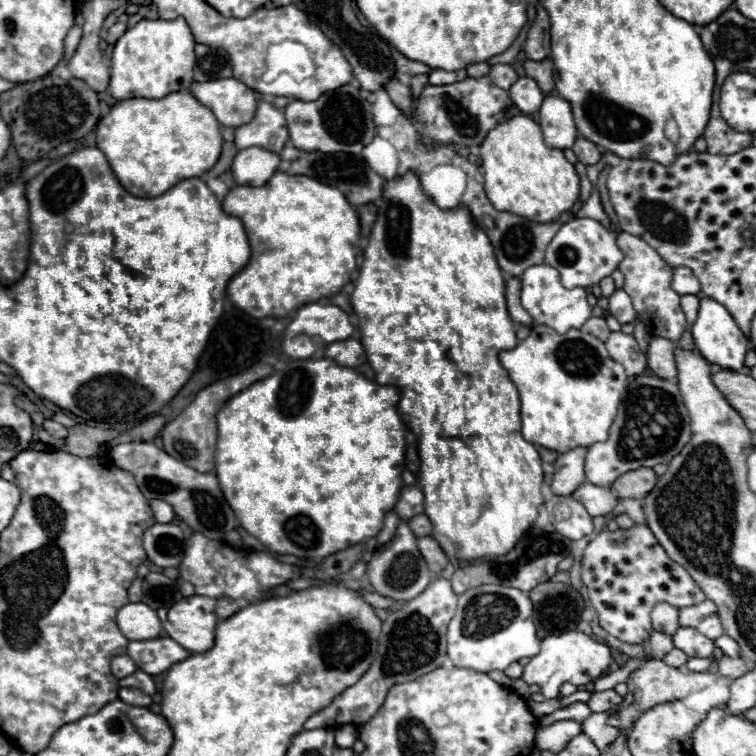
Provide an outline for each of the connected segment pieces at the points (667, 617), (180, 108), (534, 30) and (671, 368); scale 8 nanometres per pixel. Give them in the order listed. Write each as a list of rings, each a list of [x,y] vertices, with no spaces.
[[[657,604],[651,612],[651,622],[653,628],[665,634],[673,634],[679,624],[677,624],[677,608],[673,608],[671,604]]]
[[[173,92],[159,100],[121,100],[97,124],[97,148],[107,156],[123,188],[141,198],[161,196],[173,184],[211,170],[219,160],[221,144],[217,118],[191,92]]]
[[[539,4],[537,6],[537,18],[529,28],[527,42],[525,42],[525,54],[531,60],[545,60],[551,54],[551,44],[549,44],[549,16],[545,8]]]
[[[653,336],[647,348],[647,364],[649,368],[665,380],[671,380],[677,376],[677,368],[675,368],[675,360],[673,360],[673,352],[675,352],[675,342],[665,340],[661,336]]]

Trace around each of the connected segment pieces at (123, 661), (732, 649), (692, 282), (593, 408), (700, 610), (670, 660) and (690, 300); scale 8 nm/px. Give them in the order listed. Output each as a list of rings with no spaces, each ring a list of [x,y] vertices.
[[[115,656],[111,660],[111,670],[113,670],[115,678],[125,678],[125,676],[133,674],[137,670],[137,666],[129,656]]]
[[[725,634],[715,640],[715,646],[719,646],[719,648],[723,650],[723,654],[727,654],[727,656],[739,656],[739,646],[737,646],[737,642],[731,640],[731,638],[725,636]]]
[[[675,268],[675,274],[673,274],[673,282],[671,282],[671,288],[677,292],[677,294],[699,294],[701,288],[699,288],[699,280],[693,276],[693,272],[689,268]]]
[[[535,324],[531,328],[531,334],[523,342],[519,342],[513,350],[503,350],[499,354],[499,360],[519,390],[521,420],[523,420],[521,434],[527,442],[561,454],[579,446],[587,448],[595,442],[607,440],[609,428],[617,416],[621,392],[627,386],[627,374],[625,368],[607,354],[605,344],[601,340],[581,330],[569,330],[565,334],[557,334],[549,326]]]
[[[705,600],[701,604],[695,604],[695,606],[687,606],[687,608],[679,608],[679,624],[681,626],[697,626],[697,620],[709,616],[709,614],[715,614],[715,604]]]
[[[673,648],[673,650],[663,658],[663,662],[665,662],[665,664],[675,666],[675,668],[683,666],[687,660],[689,660],[689,656],[685,656],[685,652],[681,652],[681,650],[677,650],[677,648]]]
[[[683,296],[681,298],[681,308],[683,308],[689,324],[693,324],[695,318],[697,318],[697,310],[699,310],[699,298],[697,296]]]

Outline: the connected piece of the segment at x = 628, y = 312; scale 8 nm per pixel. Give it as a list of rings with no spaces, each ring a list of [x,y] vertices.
[[[615,290],[609,298],[609,312],[611,316],[615,316],[621,324],[627,324],[627,322],[633,322],[637,312],[631,304],[631,298],[623,292],[623,290]]]

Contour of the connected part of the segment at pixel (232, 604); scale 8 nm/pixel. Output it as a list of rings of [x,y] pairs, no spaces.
[[[219,598],[217,600],[215,614],[217,614],[219,620],[225,620],[225,618],[233,616],[237,610],[239,610],[239,602],[237,600],[233,600],[233,598]]]

